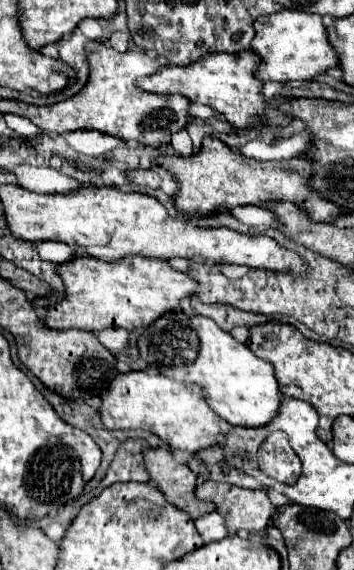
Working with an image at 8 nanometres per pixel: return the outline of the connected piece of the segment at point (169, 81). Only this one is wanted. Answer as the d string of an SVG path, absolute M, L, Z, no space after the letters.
M251 50L239 52L239 54L207 54L203 60L197 60L195 64L187 66L173 66L165 64L161 72L155 72L151 76L139 78L135 84L145 90L145 92L155 92L155 94L181 94L191 102L207 104L215 112L223 114L223 118L231 126L239 128L249 128L255 126L257 112L265 110L265 98L261 96L261 86L263 82L255 78L255 68L259 66L259 56Z

